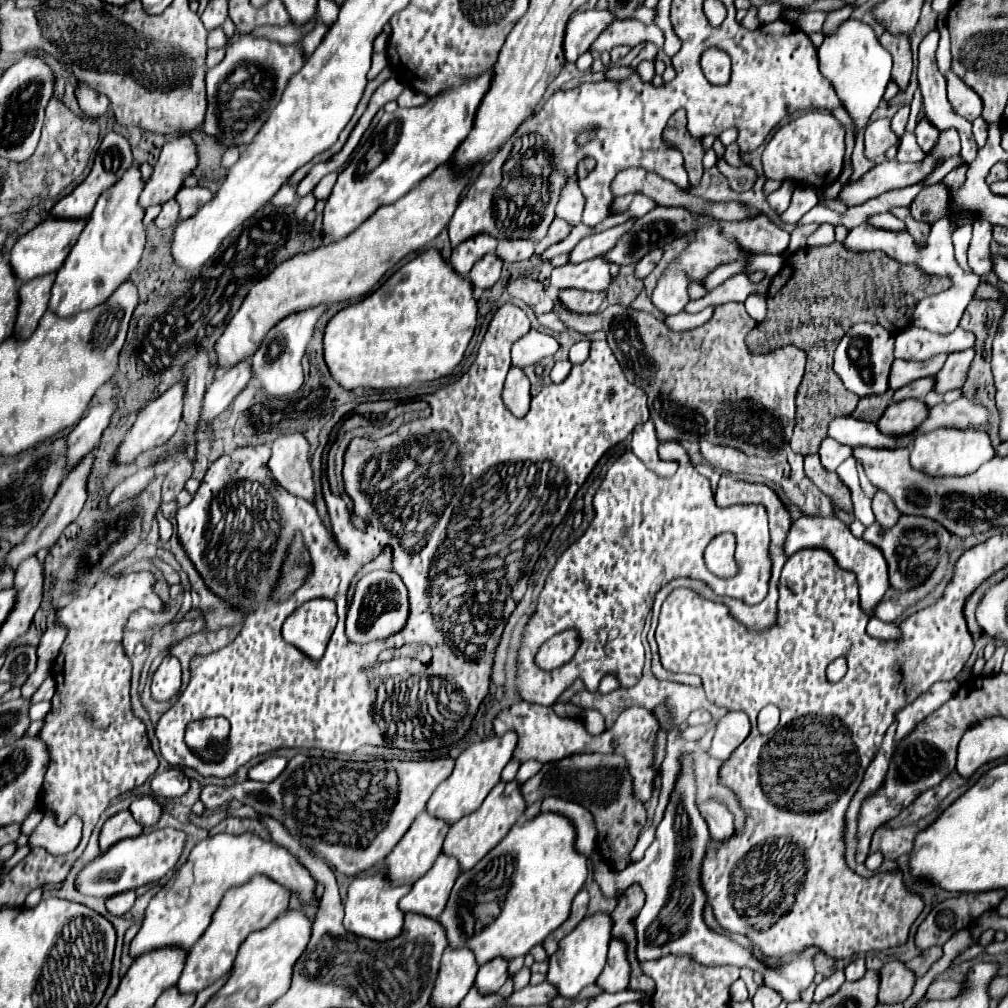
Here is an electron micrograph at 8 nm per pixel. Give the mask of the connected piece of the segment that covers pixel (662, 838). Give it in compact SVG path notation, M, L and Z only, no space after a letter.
M689 752L681 756L681 770L671 792L669 804L665 808L663 820L657 826L655 840L647 848L645 858L641 862L629 864L625 870L613 870L605 862L591 862L593 880L599 884L601 892L609 900L619 900L631 884L641 884L647 894L645 906L635 918L637 930L637 958L639 962L657 960L661 956L677 954L677 956L693 956L699 964L733 964L733 966L749 966L765 976L765 984L777 990L785 1002L801 1000L801 992L813 982L815 968L811 958L817 954L817 948L807 948L805 952L793 956L785 966L777 970L765 968L759 960L751 956L747 948L741 948L737 942L729 940L727 936L715 934L703 922L703 906L705 906L705 892L699 884L699 868L701 858L705 854L709 838L709 828L705 818L697 808L697 778L693 772L693 764L689 764Z

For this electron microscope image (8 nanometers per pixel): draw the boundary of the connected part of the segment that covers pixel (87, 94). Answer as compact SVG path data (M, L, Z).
M81 82L77 84L75 96L77 96L77 102L79 102L81 110L89 118L101 118L109 110L109 98L105 98L103 94L97 94L95 90L91 90L89 86L85 86Z

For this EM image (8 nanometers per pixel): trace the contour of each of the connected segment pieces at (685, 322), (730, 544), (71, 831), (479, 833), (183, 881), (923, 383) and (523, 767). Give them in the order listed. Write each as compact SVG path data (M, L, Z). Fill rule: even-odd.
M713 306L697 312L697 314L689 314L689 312L679 312L675 316L669 316L665 318L665 324L673 330L691 330L691 328L697 328L697 326L703 326L713 314Z
M731 532L715 536L703 554L707 570L719 578L733 576L737 572L737 566L733 560L733 550L735 550L735 536Z
M45 814L41 824L29 836L28 844L31 848L43 846L51 854L67 854L79 844L79 840L81 840L81 824L79 830L75 830L73 824L57 826L51 814Z
M499 782L487 794L481 808L477 808L473 814L461 818L459 822L455 822L449 828L447 838L443 842L443 854L459 860L459 866L463 872L471 870L495 844L499 844L507 836L511 826L521 818L523 810L525 810L525 800L519 792L519 784L517 782Z
M249 832L241 836L215 834L201 840L191 850L187 862L181 864L181 868L175 870L169 882L151 898L145 910L141 928L131 942L131 948L129 948L131 958L137 958L151 950L173 948L173 946L189 950L209 926L211 916L217 910L225 892L229 888L249 882L255 874L265 874L277 884L289 888L293 894L299 896L301 906L319 908L319 898L315 896L317 882L285 848L265 842L259 836Z
M933 376L915 380L913 384L907 384L905 388L901 388L901 390L895 392L893 400L903 400L903 398L919 398L919 400L923 400L923 396L925 396L929 390L933 390Z
M529 760L520 765L515 780L519 784L523 784L529 778L533 777L541 769L541 767L541 763L534 760Z

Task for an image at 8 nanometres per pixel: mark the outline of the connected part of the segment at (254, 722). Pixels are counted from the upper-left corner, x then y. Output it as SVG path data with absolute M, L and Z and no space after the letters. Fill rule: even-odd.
M341 556L339 566L341 566L341 574L331 576L331 578L321 576L321 574L307 576L303 586L297 592L293 592L293 596L289 600L269 602L269 608L251 612L245 618L241 632L237 634L237 638L231 644L227 644L225 648L221 648L215 654L209 654L205 658L195 658L191 662L191 672L193 672L191 682L187 684L187 688L183 688L177 702L161 716L161 720L157 722L157 728L155 728L155 734L161 744L161 756L169 764L189 766L189 768L197 770L201 776L225 778L225 776L235 774L251 758L267 754L277 748L321 748L321 750L329 750L329 752L353 754L357 748L361 748L365 744L385 746L385 736L383 736L381 728L377 728L371 712L375 710L375 700L377 700L377 679L383 681L388 678L387 667L391 665L390 662L379 662L380 652L377 648L383 648L381 642L387 642L389 638L367 644L355 644L347 640L345 634L347 593L355 572L361 566L351 564L347 556ZM317 596L325 596L325 598L331 598L337 602L339 624L333 632L333 638L329 640L323 660L313 662L303 652L299 652L295 646L283 644L281 626L295 608L299 608L303 602L317 598ZM207 716L225 716L231 722L231 730L229 730L229 736L225 742L225 760L219 760L217 764L209 764L209 762L201 760L199 756L193 756L191 748L187 748L187 744L185 744L185 726L191 720L199 720L199 718L207 718Z

